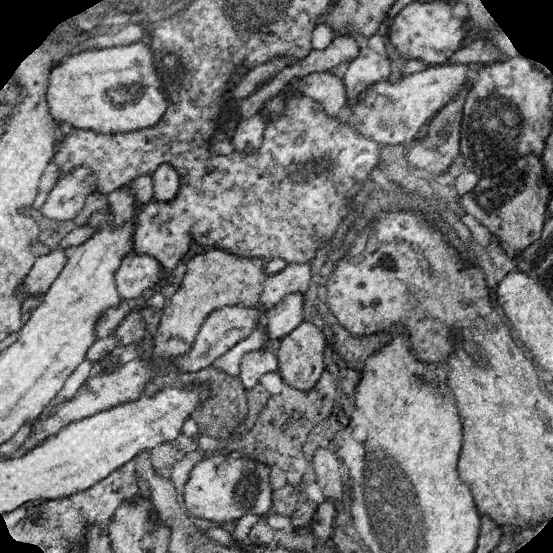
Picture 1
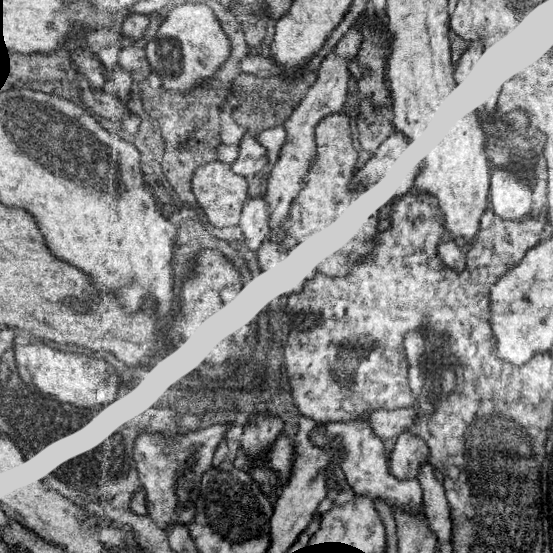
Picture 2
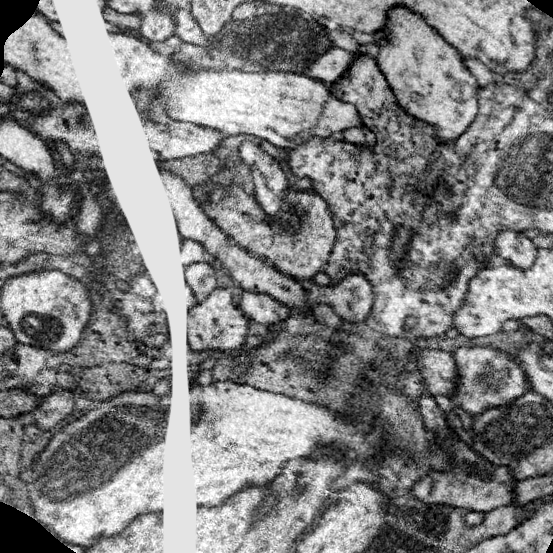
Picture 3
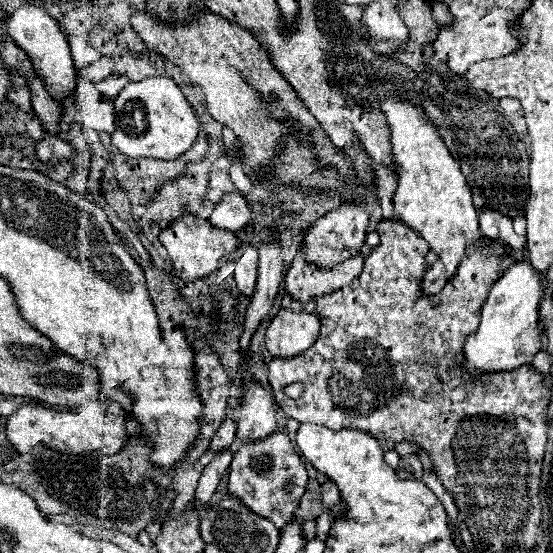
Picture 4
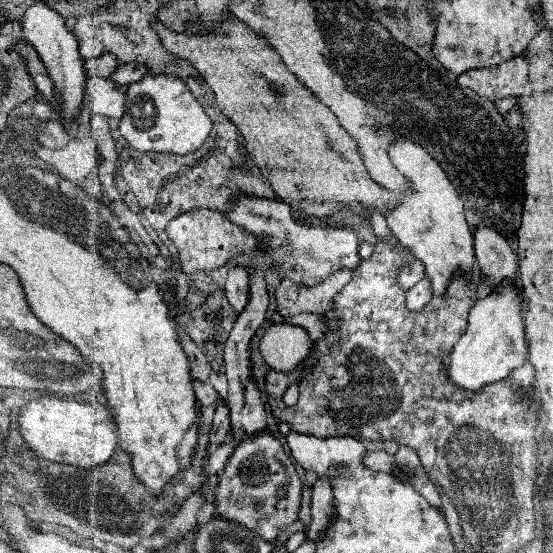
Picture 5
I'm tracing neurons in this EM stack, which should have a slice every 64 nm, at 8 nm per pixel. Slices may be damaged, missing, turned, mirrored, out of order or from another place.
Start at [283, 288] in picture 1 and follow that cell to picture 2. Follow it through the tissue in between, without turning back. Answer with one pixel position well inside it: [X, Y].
[272, 258]

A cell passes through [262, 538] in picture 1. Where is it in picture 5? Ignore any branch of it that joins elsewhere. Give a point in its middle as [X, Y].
[127, 75]

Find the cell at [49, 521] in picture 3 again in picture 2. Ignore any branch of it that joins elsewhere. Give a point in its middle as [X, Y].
[85, 189]

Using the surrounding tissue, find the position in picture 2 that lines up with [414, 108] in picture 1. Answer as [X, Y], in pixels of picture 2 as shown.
[305, 469]

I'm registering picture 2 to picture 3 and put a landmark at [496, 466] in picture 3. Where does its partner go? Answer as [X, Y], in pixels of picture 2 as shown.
[196, 508]

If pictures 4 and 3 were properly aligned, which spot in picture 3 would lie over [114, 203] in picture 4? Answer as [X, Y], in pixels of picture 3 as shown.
[121, 382]

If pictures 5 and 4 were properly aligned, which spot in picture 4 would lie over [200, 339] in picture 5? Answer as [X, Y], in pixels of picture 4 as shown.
[209, 331]

